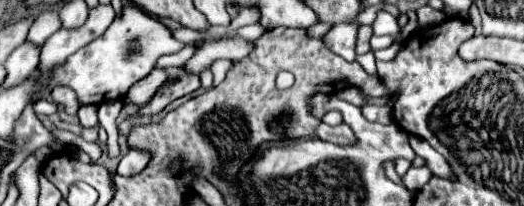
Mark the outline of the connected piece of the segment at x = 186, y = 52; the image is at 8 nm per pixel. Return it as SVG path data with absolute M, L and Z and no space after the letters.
M189 45L189 47L183 47L183 51L175 53L175 55L167 55L163 59L159 59L157 67L183 67L187 63L187 59L197 51L195 45Z

